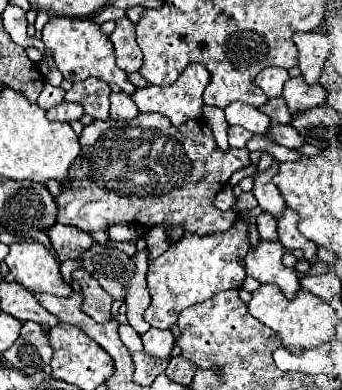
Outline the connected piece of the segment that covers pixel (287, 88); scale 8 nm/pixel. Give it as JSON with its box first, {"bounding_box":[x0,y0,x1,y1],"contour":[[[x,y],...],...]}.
{"bounding_box":[282,76,326,114],"contour":[[[302,76],[290,78],[284,84],[284,92],[282,94],[284,94],[286,104],[288,104],[288,108],[290,108],[292,114],[302,112],[302,110],[310,110],[310,108],[326,102],[324,88],[320,84],[316,84],[316,86],[306,84]]]}

